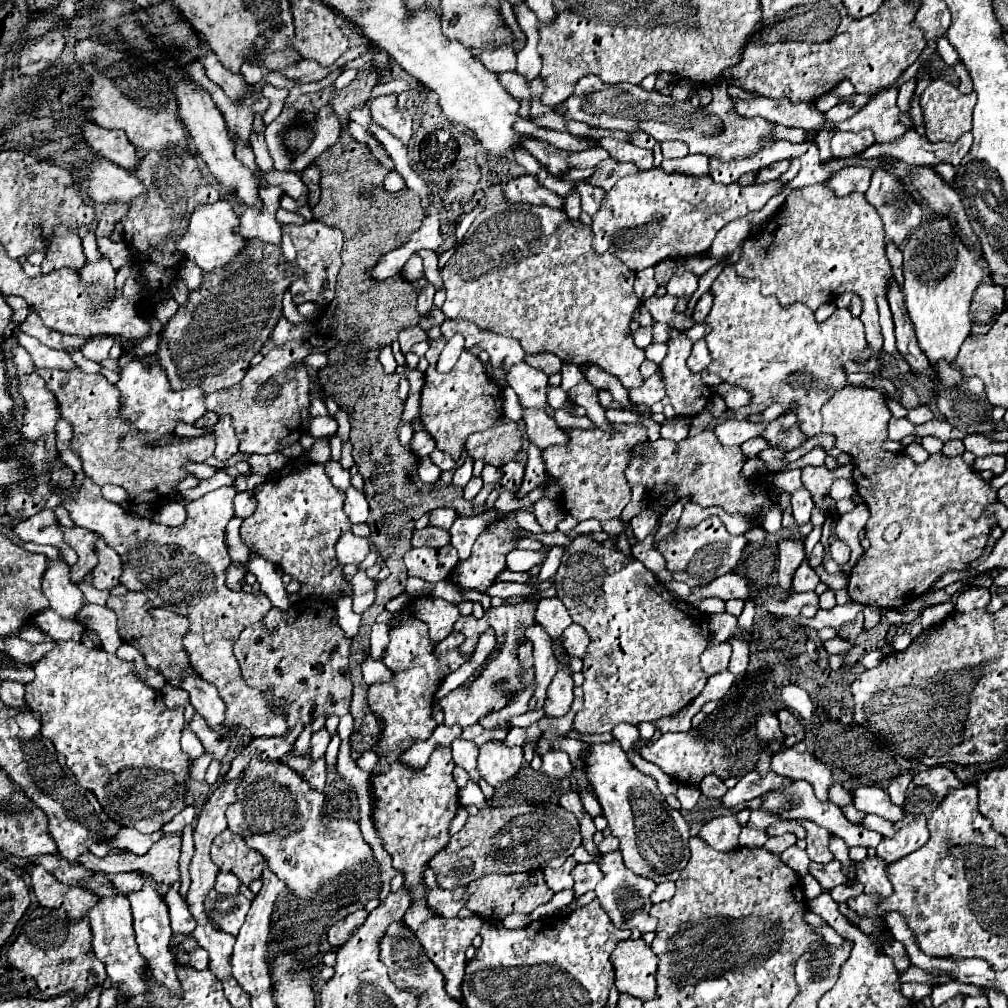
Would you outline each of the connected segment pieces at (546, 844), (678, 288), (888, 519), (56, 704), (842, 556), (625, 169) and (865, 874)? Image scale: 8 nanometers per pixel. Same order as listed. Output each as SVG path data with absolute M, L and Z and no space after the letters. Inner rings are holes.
M520 804L520 806L492 806L482 808L476 816L468 816L464 828L450 838L450 844L434 860L430 860L430 868L436 872L436 880L440 888L456 888L468 886L472 880L478 880L490 872L512 874L512 872L530 872L530 870L546 870L558 868L574 850L582 844L578 820L572 812L566 812L560 804Z
M676 260L676 264L678 264L678 268L672 274L670 282L666 284L668 294L672 294L676 298L692 296L698 288L698 276L686 268L686 260Z
M844 386L822 406L822 432L832 434L836 438L836 448L848 452L854 458L852 478L858 494L870 510L870 518L864 528L870 548L860 556L858 564L850 572L848 594L858 604L882 610L900 608L920 598L948 570L966 570L968 564L982 556L992 528L998 526L998 520L984 510L988 504L998 502L998 490L982 480L980 474L962 460L962 456L950 458L944 454L932 454L924 464L916 464L906 454L892 454L884 450L882 444L888 438L888 414L890 410L882 402L880 392L856 386ZM892 522L900 522L902 534L894 542L884 542L882 532Z
M60 640L60 642L56 642L56 648L52 648L46 656L42 656L34 664L34 672L36 672L36 678L32 680L32 684L26 684L26 696L24 696L24 700L26 700L26 704L28 704L28 708L32 712L40 714L42 736L50 738L52 744L56 746L56 750L66 756L66 764L74 772L78 784L82 788L90 790L98 798L98 802L104 808L104 812L108 814L108 818L114 820L120 826L136 828L142 834L152 834L152 832L160 830L166 822L170 822L184 808L184 800L186 800L184 798L186 796L186 776L188 776L188 770L190 770L190 758L180 748L180 734L182 734L182 728L184 728L184 708L176 708L176 710L166 708L166 704L162 700L162 694L158 690L150 688L144 680L140 680L134 674L134 662L124 662L116 654L110 654L106 650L90 650L82 642L74 642L74 640Z
M838 538L832 540L830 552L832 552L832 558L834 558L838 564L846 564L846 562L850 560L850 548L846 548L846 544L842 544L842 540L838 540Z
M612 158L604 160L598 164L598 170L592 178L588 178L590 184L594 186L600 186L604 188L606 192L622 178L622 176L628 176L628 174L636 174L638 168L632 164L632 162L616 162Z
M868 856L856 864L856 882L860 882L864 888L876 888L878 894L886 898L892 892L892 884L886 878L884 868L886 868L886 862L882 858Z

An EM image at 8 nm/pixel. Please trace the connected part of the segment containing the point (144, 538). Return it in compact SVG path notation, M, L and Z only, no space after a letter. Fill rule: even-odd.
M86 476L80 492L72 500L66 500L64 508L70 512L76 526L100 534L106 544L122 556L122 584L130 592L142 592L152 600L154 608L170 608L190 620L184 650L194 672L218 688L220 698L226 704L226 718L222 724L244 726L250 730L252 738L286 736L290 728L286 724L286 714L274 712L264 690L246 686L232 652L232 644L240 632L246 626L260 622L266 616L266 610L272 608L268 596L262 592L232 592L226 586L230 554L224 544L224 528L234 516L234 496L234 488L212 490L186 504L188 516L182 526L166 528L156 520L134 518L118 504L104 500L100 486Z

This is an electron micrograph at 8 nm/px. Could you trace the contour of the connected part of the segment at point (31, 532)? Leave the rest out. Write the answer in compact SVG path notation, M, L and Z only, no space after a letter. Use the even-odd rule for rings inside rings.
M43 510L36 515L23 520L13 528L14 533L24 542L33 542L39 545L50 545L60 550L62 558L68 566L77 562L76 552L64 542L60 522L54 510Z

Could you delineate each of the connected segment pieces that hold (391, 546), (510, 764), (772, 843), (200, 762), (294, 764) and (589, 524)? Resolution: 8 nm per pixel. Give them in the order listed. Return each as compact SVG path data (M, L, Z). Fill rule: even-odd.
M368 62L364 68L358 70L358 76L342 90L336 90L334 86L328 86L318 92L304 94L294 103L294 109L300 112L309 112L316 114L319 112L320 108L325 105L330 104L334 106L334 112L342 118L342 134L340 134L340 140L336 142L336 146L330 146L328 150L324 150L318 158L316 158L316 166L320 168L320 202L318 206L312 208L314 212L314 220L318 222L324 222L328 226L333 228L338 228L342 231L344 236L344 244L342 248L342 268L340 268L340 274L338 274L338 284L336 284L336 298L324 308L322 316L316 320L316 328L322 336L326 338L338 338L340 342L336 344L336 348L332 348L328 352L328 360L330 364L326 368L322 368L318 372L318 378L320 378L320 384L322 384L322 392L326 394L336 394L334 400L338 402L340 408L346 408L348 414L350 414L350 422L352 422L352 432L350 432L350 438L352 438L352 444L354 444L354 462L358 466L358 472L364 476L364 496L370 504L370 516L368 516L368 526L372 530L370 534L370 540L374 542L374 548L378 552L382 552L382 560L384 564L390 568L390 578L380 582L376 586L376 600L374 604L362 614L362 626L360 626L360 632L358 636L354 638L352 646L350 646L350 674L352 674L352 684L354 684L354 696L352 696L352 704L350 704L350 712L354 716L354 734L350 736L352 740L352 758L356 760L364 750L370 750L378 738L380 738L380 722L374 714L370 714L370 706L366 702L366 694L368 694L368 684L362 680L362 672L360 672L360 664L364 662L364 658L368 656L370 652L370 640L364 640L368 638L370 634L370 628L376 620L376 616L380 612L384 612L384 604L392 598L396 598L398 594L404 594L406 590L406 568L404 568L404 562L402 562L402 556L406 554L408 548L400 546L404 544L402 538L410 536L414 532L414 524L420 516L424 516L426 512L430 512L432 508L440 508L440 506L446 506L446 508L454 508L460 516L476 516L476 514L482 514L486 510L490 510L486 504L482 508L474 508L472 502L464 500L462 496L462 488L460 486L450 486L446 490L438 490L434 492L434 486L432 484L424 484L420 478L418 478L418 458L416 454L408 448L408 446L402 446L400 440L398 440L398 424L400 424L400 414L402 414L402 400L398 396L398 392L394 392L394 388L398 388L398 380L400 376L398 374L386 374L382 364L378 362L378 354L380 354L380 348L386 344L386 342L392 342L394 338L398 338L398 332L404 330L404 328L412 328L420 322L420 314L416 310L416 298L418 294L412 290L412 284L410 282L404 282L402 276L392 276L384 282L376 282L370 278L370 270L374 268L376 260L398 248L402 242L408 242L410 240L410 234L416 232L422 224L422 218L424 218L424 212L422 212L422 204L420 204L420 196L412 190L408 190L407 194L401 194L400 192L386 192L383 186L384 176L388 174L388 168L382 166L374 156L372 152L368 150L366 144L358 144L350 134L348 134L348 112L352 108L362 108L364 106L364 100L370 98L370 92L372 88L380 82L380 74L376 70L376 64L374 62ZM358 188L372 188L372 196L370 198L364 198L358 194Z
M490 740L480 746L478 770L490 786L506 784L520 770L524 750L520 746L506 746L502 740Z
M782 834L782 836L772 836L768 842L766 842L766 848L774 854L782 854L786 848L794 846L796 844L796 836L794 834Z
M204 752L198 760L194 760L192 770L190 770L190 778L192 778L192 780L198 780L198 782L202 782L202 780L204 780L204 774L206 774L206 768L208 768L208 764L210 764L210 762L212 762L212 754Z
M290 751L281 758L281 762L282 761L299 774L305 772L311 764L309 759L302 757L294 757L291 755Z
M584 520L584 522L578 522L578 526L576 526L576 528L568 530L568 532L566 532L566 536L574 538L574 536L578 536L578 534L596 532L596 530L600 530L600 522L598 522L598 520Z

